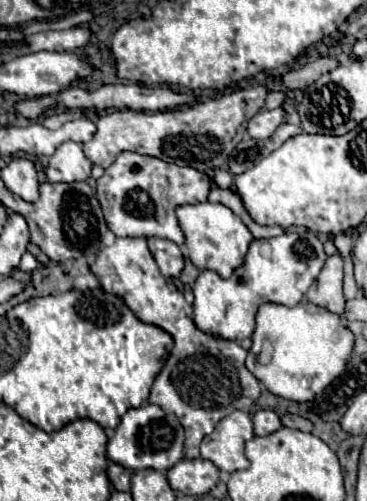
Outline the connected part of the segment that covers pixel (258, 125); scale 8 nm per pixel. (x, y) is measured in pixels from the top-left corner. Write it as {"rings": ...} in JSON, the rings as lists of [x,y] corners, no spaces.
{"rings":[[[271,109],[271,111],[259,111],[247,125],[247,133],[253,139],[269,139],[275,129],[285,121],[285,111],[279,109]]]}

